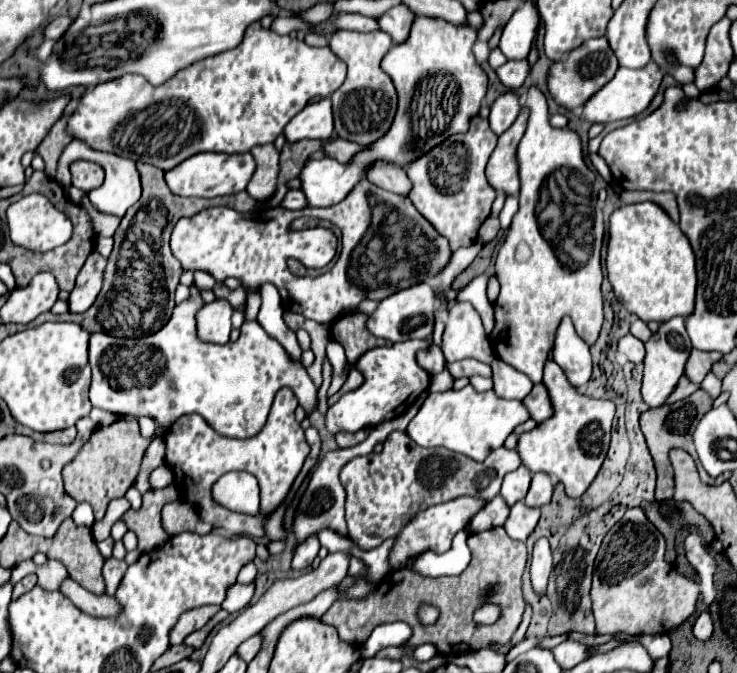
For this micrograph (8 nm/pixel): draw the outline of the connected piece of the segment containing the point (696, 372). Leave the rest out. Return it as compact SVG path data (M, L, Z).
M690 350L690 356L684 366L684 376L690 378L690 382L700 384L704 376L710 372L710 366L720 360L720 352L702 352L702 350Z

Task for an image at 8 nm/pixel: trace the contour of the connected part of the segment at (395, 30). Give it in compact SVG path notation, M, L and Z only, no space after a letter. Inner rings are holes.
M402 4L390 8L388 12L376 18L378 28L386 32L394 44L400 44L400 40L408 36L408 26L412 26L412 20L414 20L414 14L408 12L408 8L404 8Z

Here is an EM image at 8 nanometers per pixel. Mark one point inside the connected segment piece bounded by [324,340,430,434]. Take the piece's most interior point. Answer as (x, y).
(392, 379)

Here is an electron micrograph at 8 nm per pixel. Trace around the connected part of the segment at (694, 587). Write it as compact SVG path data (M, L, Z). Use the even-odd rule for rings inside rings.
M628 508L624 518L608 530L600 556L602 558L594 568L590 592L598 634L666 634L668 630L680 626L694 612L700 588L694 580L678 574L676 568L664 560L664 536L654 528L654 524L648 522L642 508Z

